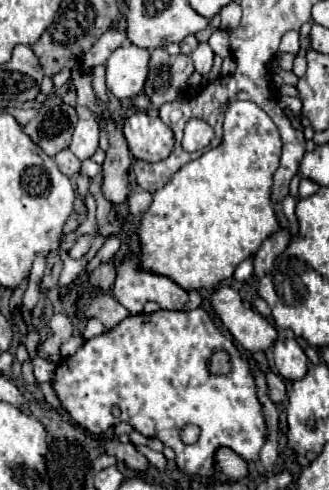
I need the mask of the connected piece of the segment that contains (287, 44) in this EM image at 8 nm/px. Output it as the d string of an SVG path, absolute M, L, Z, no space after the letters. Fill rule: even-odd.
M288 31L284 33L280 41L280 53L292 53L296 55L300 50L300 33L298 31Z

